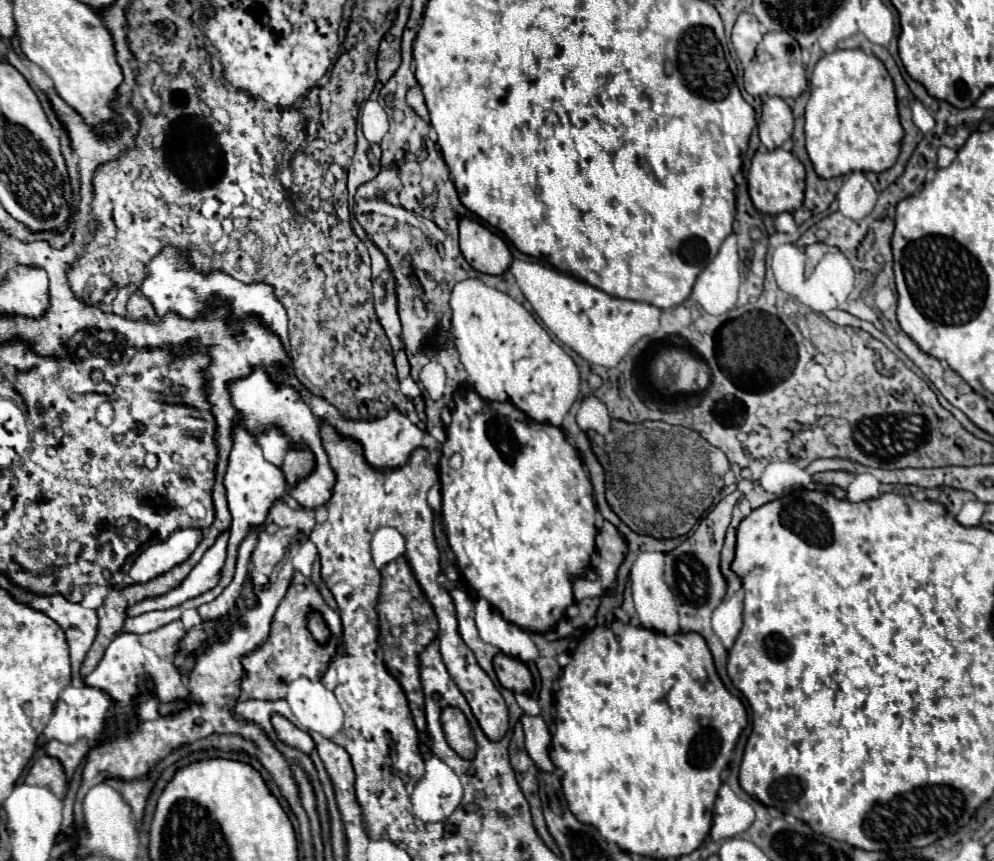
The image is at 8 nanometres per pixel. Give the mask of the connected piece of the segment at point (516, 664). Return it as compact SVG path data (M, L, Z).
M499 653L495 657L493 665L495 665L495 673L499 677L499 683L505 689L509 689L513 693L531 693L533 691L533 677L521 661Z

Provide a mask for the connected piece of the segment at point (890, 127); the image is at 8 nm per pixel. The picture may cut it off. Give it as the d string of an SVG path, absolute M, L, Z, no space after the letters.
M835 49L823 55L811 73L811 97L805 107L805 147L823 179L831 179L849 171L885 171L889 169L901 147L903 127L899 123L893 79L885 65L861 49Z

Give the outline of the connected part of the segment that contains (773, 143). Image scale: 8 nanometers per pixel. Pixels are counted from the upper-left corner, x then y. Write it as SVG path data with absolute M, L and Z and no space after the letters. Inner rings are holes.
M769 97L763 101L763 113L759 119L761 143L773 151L781 147L793 133L793 113L781 97Z

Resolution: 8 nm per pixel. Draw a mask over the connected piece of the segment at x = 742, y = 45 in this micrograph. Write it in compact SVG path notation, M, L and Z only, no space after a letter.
M741 13L731 31L731 43L743 65L747 65L753 59L755 47L761 41L761 37L763 37L763 29L761 23L757 23L757 17L753 13Z

